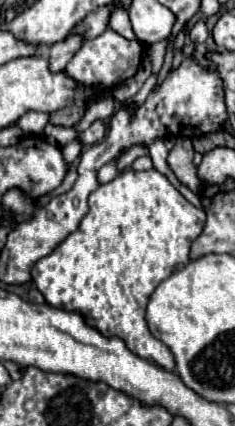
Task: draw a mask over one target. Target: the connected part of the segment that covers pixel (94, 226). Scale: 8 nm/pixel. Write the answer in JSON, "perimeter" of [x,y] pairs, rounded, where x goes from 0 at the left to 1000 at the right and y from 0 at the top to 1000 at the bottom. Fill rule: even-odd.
{"perimeter":[[[660,397],[532,401],[481,425],[421,434],[379,458],[379,495],[345,514],[336,538],[311,542],[217,599],[166,608],[140,622],[132,655],[209,716],[345,735],[362,754],[438,786],[515,791],[574,833],[643,843],[694,857],[711,871],[745,871],[728,824],[626,772],[617,721],[660,674],[804,613],[804,580],[864,542],[864,528],[872,495],[813,481],[702,411]]]}

